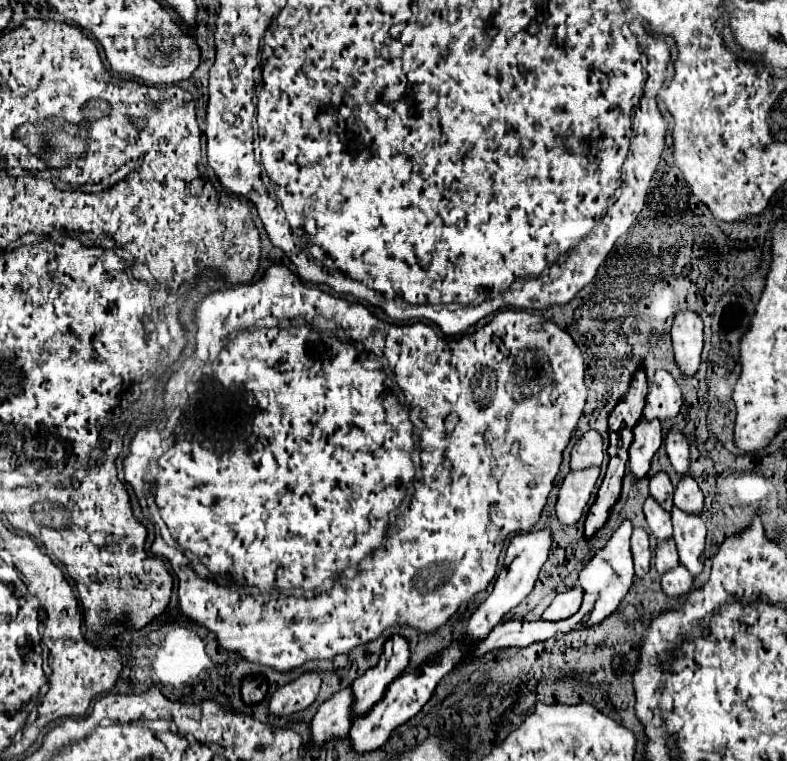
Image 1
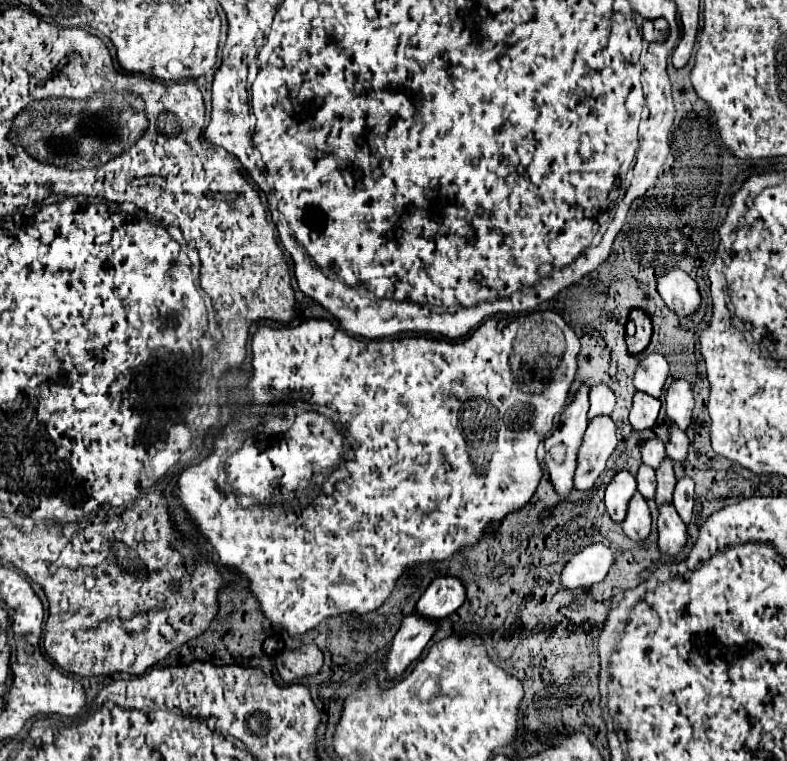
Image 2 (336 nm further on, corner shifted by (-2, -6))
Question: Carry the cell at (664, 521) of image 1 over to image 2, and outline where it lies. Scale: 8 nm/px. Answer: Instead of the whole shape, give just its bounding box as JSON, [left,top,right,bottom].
[637,464,655,500]

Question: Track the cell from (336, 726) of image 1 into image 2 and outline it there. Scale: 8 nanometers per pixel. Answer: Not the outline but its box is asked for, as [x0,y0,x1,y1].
[385,612,439,680]

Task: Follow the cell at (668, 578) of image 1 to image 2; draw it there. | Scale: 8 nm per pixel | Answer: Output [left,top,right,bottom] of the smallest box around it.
[657,504,687,556]

